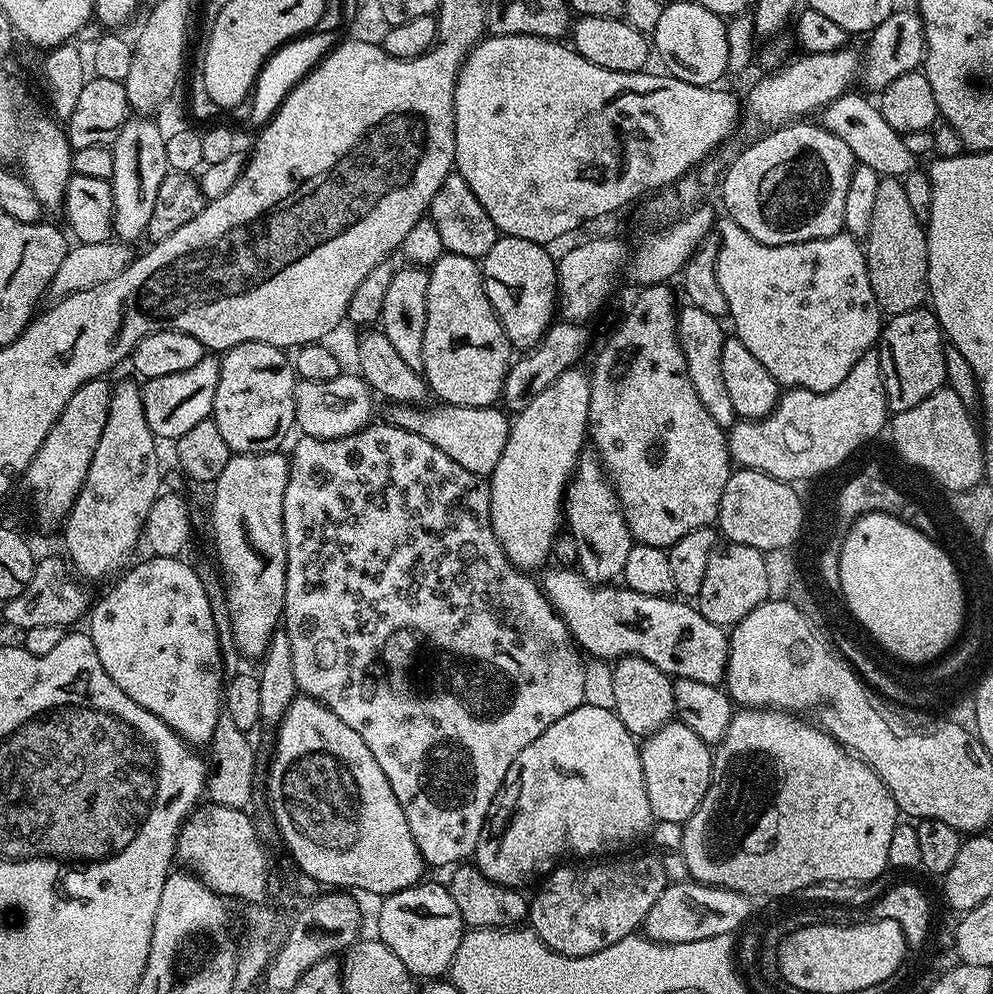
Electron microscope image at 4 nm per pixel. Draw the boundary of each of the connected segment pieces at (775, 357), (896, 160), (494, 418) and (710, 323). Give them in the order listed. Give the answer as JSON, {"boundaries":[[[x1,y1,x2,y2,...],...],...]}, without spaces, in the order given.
{"boundaries":[[[727,218,721,220,716,273,718,286,722,286,722,294,726,294,728,316,736,327,735,339,740,340,785,389,834,390,834,386,854,370,854,362,877,347,882,327,882,313,870,286,861,241,841,230,836,236,797,244,760,244,750,238,738,222]],[[844,93,833,103,828,104,828,107,821,111,821,125,845,142,857,163,870,166,883,177,902,178,906,173,915,171,918,158,907,149,903,135,885,122,879,107,873,101,871,103,868,99,854,93]],[[443,402,437,403,435,406,437,408,389,403,386,420,395,428,410,430,414,434,418,434,418,438,426,438,426,442,438,446,438,450,442,450,442,454,446,454,446,458,454,458,454,462,458,462,458,466,462,466,462,470,470,470,470,474,475,476,491,477,494,466,498,466,498,458,502,454,502,450,506,450,506,438,510,427,509,417,504,417,505,413,496,406,479,408,478,406,454,406]],[[691,306,681,307,676,318,676,337,686,358,690,382,694,382,694,394,702,398,702,406,706,406,710,418,714,418,720,428,728,430,738,417,734,402,730,402,730,390,726,390,726,381,722,378,722,346,726,339,724,326,710,314]]]}

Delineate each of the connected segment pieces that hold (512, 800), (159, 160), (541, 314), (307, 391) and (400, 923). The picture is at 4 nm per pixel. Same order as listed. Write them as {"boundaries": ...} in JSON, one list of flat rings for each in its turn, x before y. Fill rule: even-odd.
{"boundaries":[[[583,703,580,707,570,710,570,714,558,718,554,726,542,730,542,734,538,734,538,738,534,738,534,742,530,742,530,746,526,746,526,750,522,750,518,758,514,758,514,766,510,766,500,793,494,798,488,811,488,821,484,823,484,829,478,838,478,846,474,853,474,864,486,878,504,884,508,888,520,888,530,883,532,879,535,881,541,873,547,874,557,867,561,863,560,852,573,852,576,856,584,856,580,858,596,858,599,857,596,856,599,852,612,852,615,848,626,847,631,840,638,839,644,831,645,835,653,824,654,817,650,810,650,798,646,794,646,782,642,774,640,744,637,737,628,732,626,726,622,726,615,711]],[[130,118,122,126,118,138,110,146,114,158,112,171,112,224,117,239,136,242,147,233,162,178,170,171,166,162,165,133,152,118]],[[500,234,494,246,490,246,482,258,486,298,490,298,513,349,536,347,536,343,552,327,557,315,556,260,548,251,545,245,532,240]],[[342,374,338,378,330,378,330,382,306,382,297,379,294,390,295,427,305,436,313,436,319,440,333,440,360,432,373,423,374,393,363,375,355,375]],[[443,883,412,884,383,897,379,904,375,932,378,939,398,954,402,966,406,966,413,977,443,977,451,969,452,959,466,931,462,914,458,914,458,905,450,898,447,887]]]}

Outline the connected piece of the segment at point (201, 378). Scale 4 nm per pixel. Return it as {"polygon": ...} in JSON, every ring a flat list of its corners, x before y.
{"polygon":[[205,354,198,366,190,366,190,370,182,370,178,374,166,374,162,378,144,380,140,393,142,394,142,406,146,414,146,422,150,422,150,430,161,441,175,442,179,436,186,434,186,430,198,426,198,422,209,419,214,406,214,394,218,390,218,378,220,377,220,362,215,355]]}

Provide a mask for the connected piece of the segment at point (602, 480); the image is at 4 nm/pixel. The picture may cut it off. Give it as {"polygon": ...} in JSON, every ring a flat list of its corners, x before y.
{"polygon":[[581,455,576,462,576,471,564,491,562,516,576,543,580,575,590,584,608,586,623,577,626,557,630,555,634,541,612,481,608,479,599,459,588,455]]}

